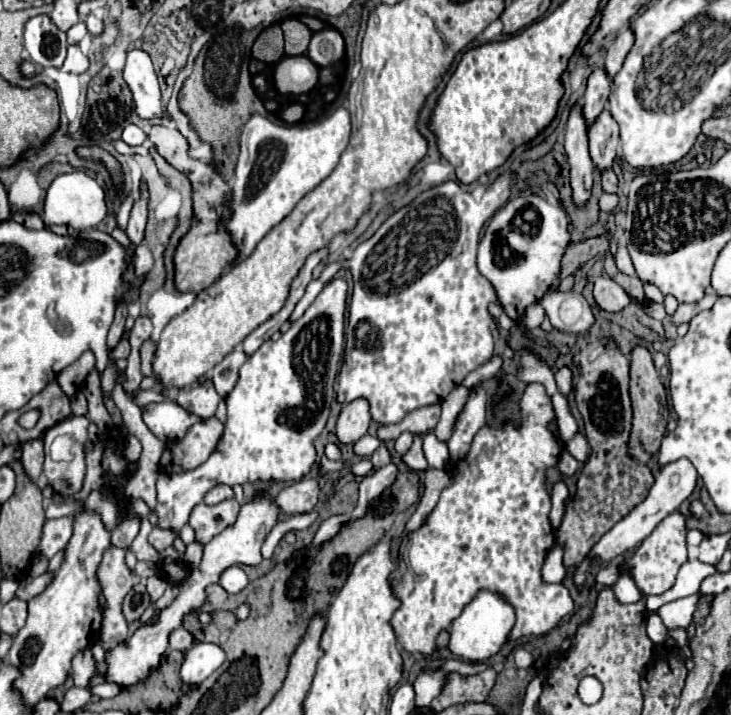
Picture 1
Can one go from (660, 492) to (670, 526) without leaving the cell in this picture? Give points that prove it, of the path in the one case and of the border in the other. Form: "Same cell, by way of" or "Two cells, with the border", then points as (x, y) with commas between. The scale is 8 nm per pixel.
Two cells, with the border (625, 556), (651, 535), (655, 527), (667, 515), (671, 515), (671, 513), (677, 510)

